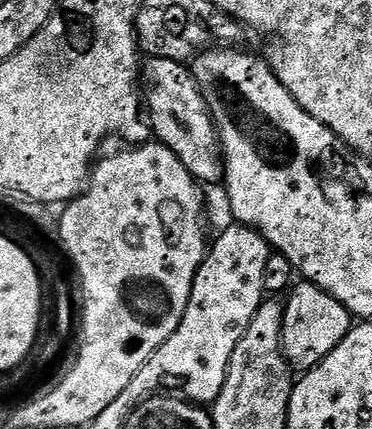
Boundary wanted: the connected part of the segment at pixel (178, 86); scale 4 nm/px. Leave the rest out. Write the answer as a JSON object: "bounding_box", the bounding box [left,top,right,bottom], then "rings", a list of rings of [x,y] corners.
{"bounding_box":[142,58,224,184],"rings":[[[148,58],[142,66],[142,82],[148,85],[146,94],[146,114],[150,119],[153,135],[190,172],[190,176],[201,184],[219,183],[224,176],[224,160],[220,153],[220,137],[212,122],[212,114],[200,95],[200,87],[192,77],[189,67],[183,62],[169,58]]]}

